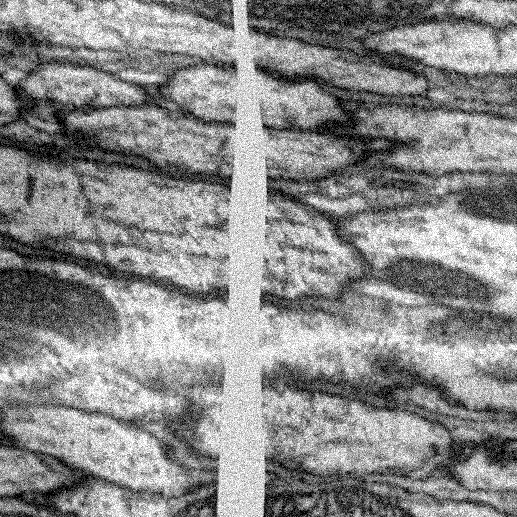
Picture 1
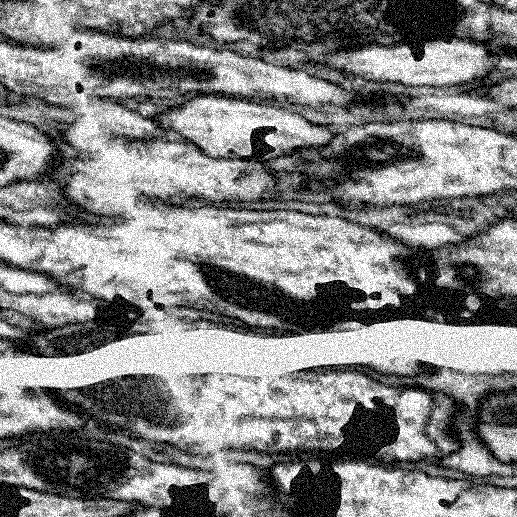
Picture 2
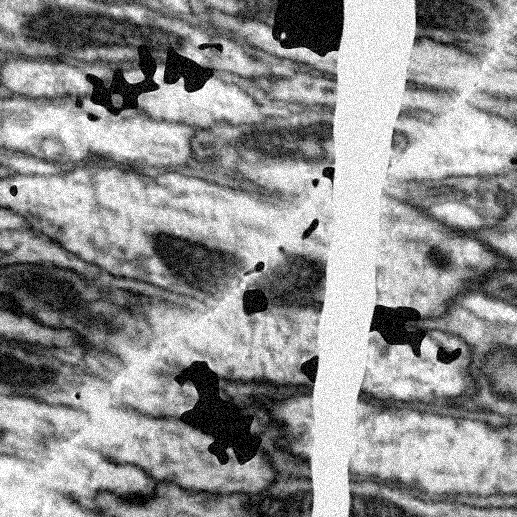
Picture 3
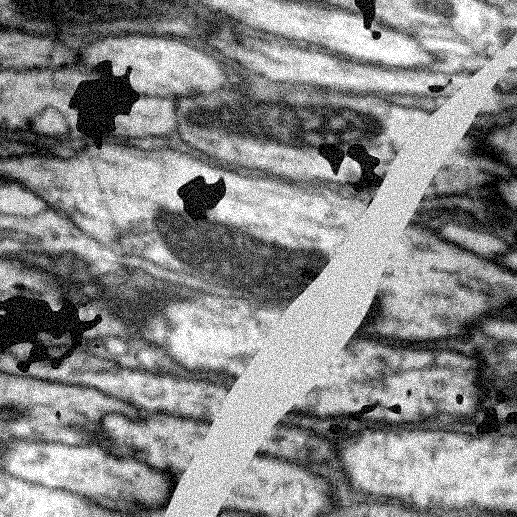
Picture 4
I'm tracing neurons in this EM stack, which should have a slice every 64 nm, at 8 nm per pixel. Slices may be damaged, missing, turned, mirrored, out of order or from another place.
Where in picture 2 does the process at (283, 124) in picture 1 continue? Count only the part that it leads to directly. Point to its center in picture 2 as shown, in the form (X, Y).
(222, 127)

